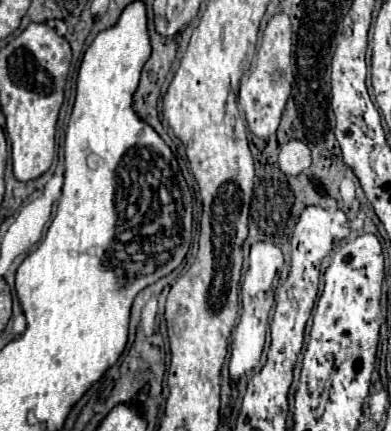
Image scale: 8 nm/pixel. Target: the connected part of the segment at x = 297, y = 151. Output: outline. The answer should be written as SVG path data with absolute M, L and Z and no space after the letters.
M291 140L281 148L279 168L285 176L297 176L297 174L309 170L309 166L311 166L311 152L303 142Z

